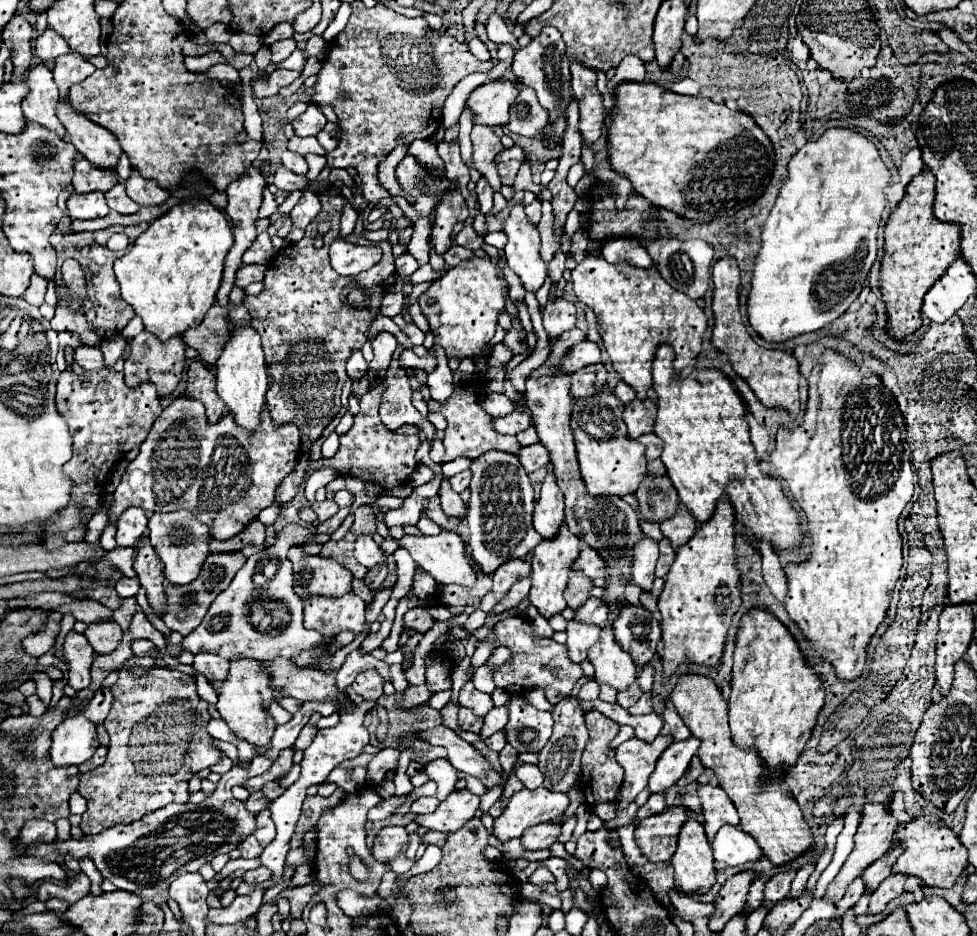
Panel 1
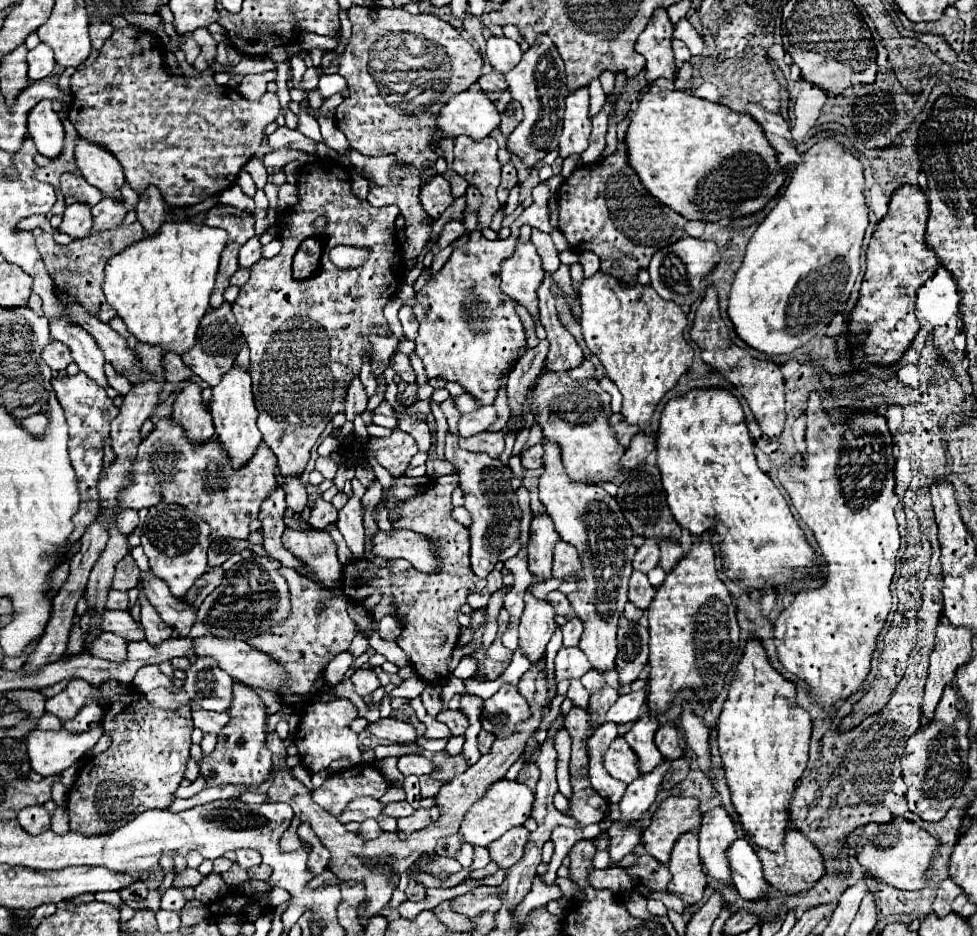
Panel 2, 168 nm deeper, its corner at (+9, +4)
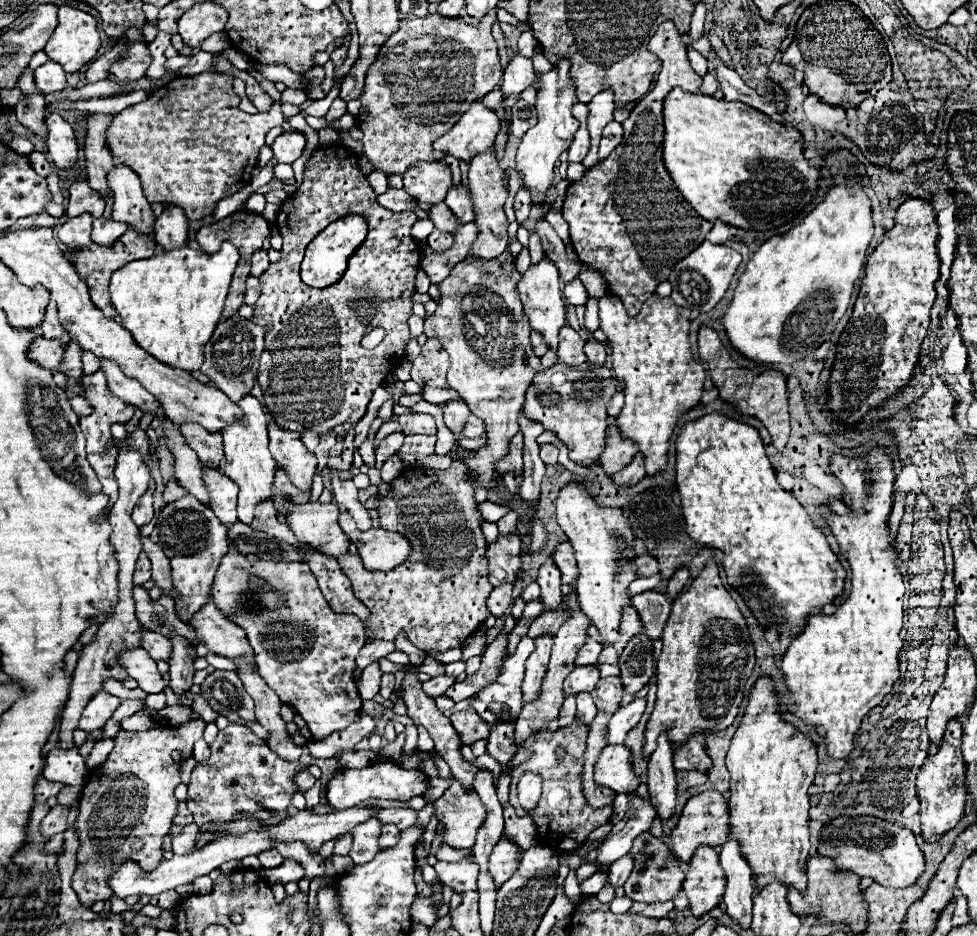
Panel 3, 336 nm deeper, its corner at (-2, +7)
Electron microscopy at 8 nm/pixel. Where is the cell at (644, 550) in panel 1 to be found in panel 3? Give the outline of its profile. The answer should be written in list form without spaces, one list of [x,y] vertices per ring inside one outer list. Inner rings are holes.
[[[646,590],[632,598],[632,606],[640,614],[646,636],[650,636],[652,640],[660,638],[662,628],[670,616],[670,600],[658,590]]]

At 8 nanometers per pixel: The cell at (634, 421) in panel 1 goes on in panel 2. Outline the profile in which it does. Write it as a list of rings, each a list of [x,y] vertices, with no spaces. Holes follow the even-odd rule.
[[[613,413],[613,415],[609,417],[609,423],[611,423],[613,431],[615,431],[615,439],[619,439],[621,447],[627,449],[629,443],[631,443],[631,439],[633,439],[633,435],[637,433],[637,427],[625,423],[625,419],[623,419],[621,413]]]

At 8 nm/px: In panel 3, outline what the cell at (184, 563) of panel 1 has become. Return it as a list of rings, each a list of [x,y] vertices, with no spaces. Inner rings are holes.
[[[184,496],[176,502],[170,502],[158,514],[158,522],[150,540],[158,542],[170,560],[174,588],[180,592],[178,616],[184,622],[188,622],[192,614],[198,612],[198,608],[206,602],[218,564],[228,552],[226,532],[228,528],[220,524],[214,512],[206,504],[200,504],[200,500],[196,500],[194,496]]]

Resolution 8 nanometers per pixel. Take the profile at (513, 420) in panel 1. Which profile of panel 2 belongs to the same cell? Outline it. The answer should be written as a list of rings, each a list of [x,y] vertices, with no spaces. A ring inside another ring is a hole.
[[[487,405],[487,407],[481,407],[473,413],[467,413],[467,415],[461,415],[459,419],[459,435],[461,437],[471,437],[471,435],[477,435],[477,433],[483,433],[487,431],[487,427],[495,421],[495,407],[493,405]]]

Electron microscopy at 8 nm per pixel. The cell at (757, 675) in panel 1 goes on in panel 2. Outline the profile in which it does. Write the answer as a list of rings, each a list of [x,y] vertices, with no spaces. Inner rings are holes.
[[[751,639],[733,675],[729,697],[723,703],[717,747],[743,837],[749,837],[755,847],[777,853],[779,863],[783,863],[783,837],[789,829],[787,821],[795,785],[807,765],[809,737],[811,717],[805,709],[797,707],[795,685],[771,667],[761,643]]]

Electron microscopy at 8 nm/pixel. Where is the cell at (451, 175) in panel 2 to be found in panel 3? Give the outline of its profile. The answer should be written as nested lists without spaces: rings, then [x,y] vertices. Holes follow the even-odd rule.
[[[462,184],[452,186],[446,194],[446,206],[460,218],[460,222],[472,222],[474,220],[474,202],[472,196],[468,192],[468,188],[464,188]]]

